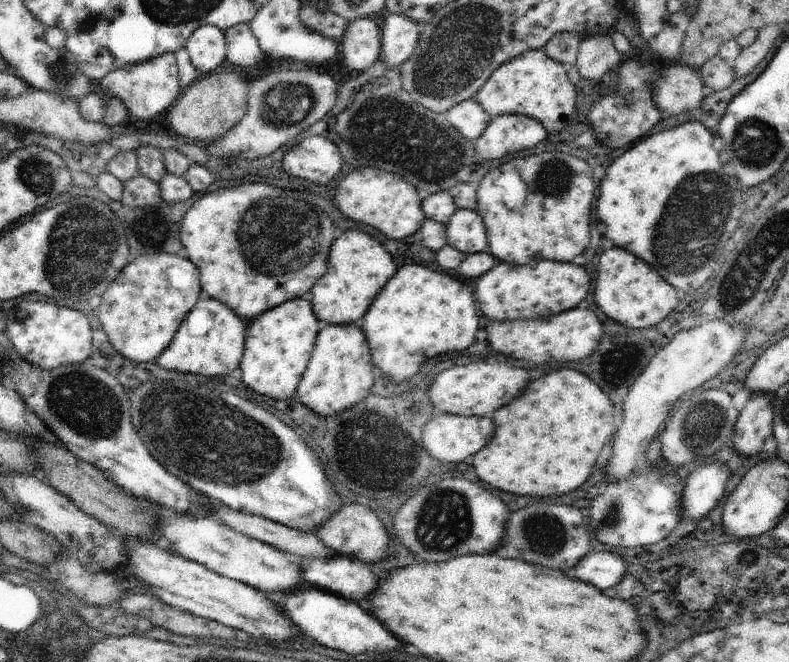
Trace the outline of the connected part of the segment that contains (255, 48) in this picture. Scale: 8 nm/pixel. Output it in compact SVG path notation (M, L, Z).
M240 23L225 31L226 56L232 64L252 66L265 58L259 40L248 23Z

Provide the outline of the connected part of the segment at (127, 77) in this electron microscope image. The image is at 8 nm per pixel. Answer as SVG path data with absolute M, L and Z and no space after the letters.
M162 53L138 64L121 66L104 76L100 84L126 105L130 115L148 120L168 109L178 96L180 86L175 53Z

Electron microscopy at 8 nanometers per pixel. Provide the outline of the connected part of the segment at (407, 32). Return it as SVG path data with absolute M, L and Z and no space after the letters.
M391 14L381 28L381 54L384 64L400 67L410 58L419 39L420 25L399 14Z

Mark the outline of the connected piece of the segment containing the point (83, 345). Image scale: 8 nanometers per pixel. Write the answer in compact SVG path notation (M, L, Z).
M21 302L14 306L14 310L10 310L5 331L16 352L25 361L47 371L61 366L82 364L91 355L93 332L89 318L82 311L70 307Z

